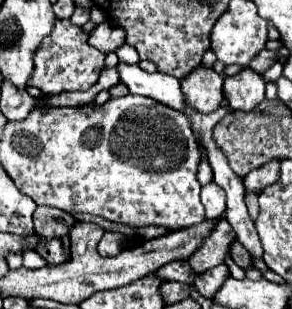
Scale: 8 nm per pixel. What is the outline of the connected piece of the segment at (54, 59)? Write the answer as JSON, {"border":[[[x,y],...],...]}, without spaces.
{"border":[[[57,19],[51,35],[43,39],[39,51],[35,51],[35,67],[27,85],[41,89],[45,95],[87,91],[89,87],[93,87],[105,67],[105,53],[91,47],[87,39],[89,35],[81,27],[73,25],[69,19]]]}

